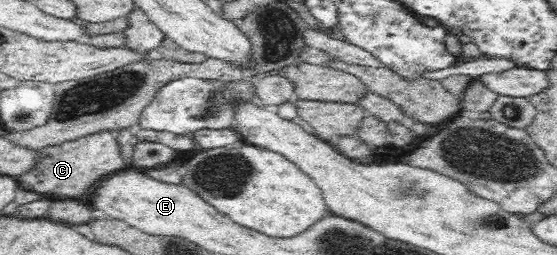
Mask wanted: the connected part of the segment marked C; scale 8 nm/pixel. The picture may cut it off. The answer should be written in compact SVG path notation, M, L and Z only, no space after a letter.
M99 130L74 140L57 142L40 151L41 158L36 166L16 179L25 191L42 195L57 194L63 198L83 199L88 194L89 188L99 178L109 172L131 167L131 164L123 157L119 143L111 130Z

